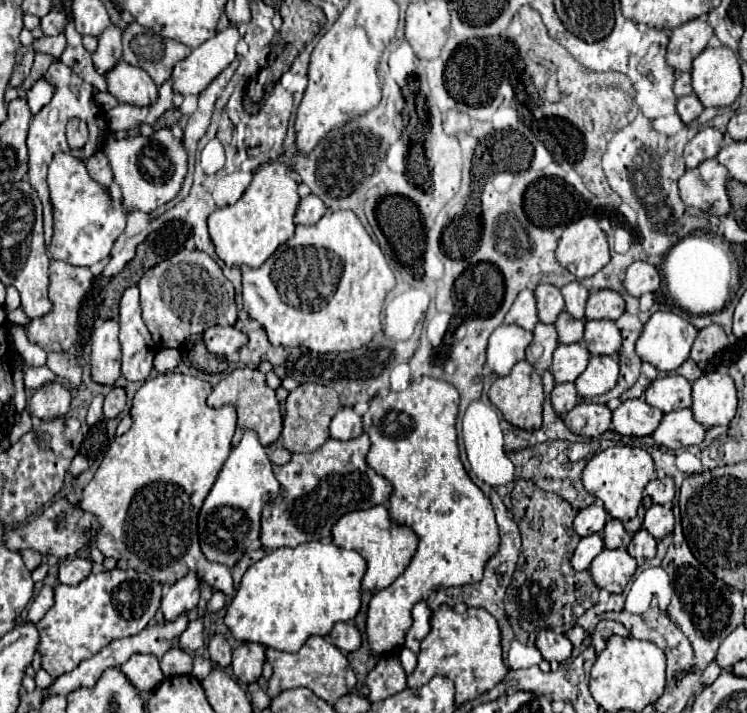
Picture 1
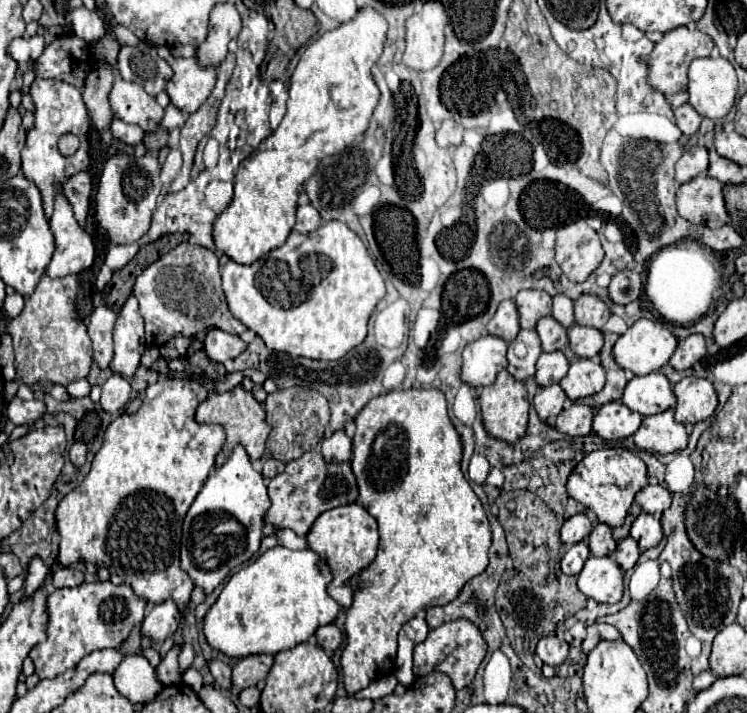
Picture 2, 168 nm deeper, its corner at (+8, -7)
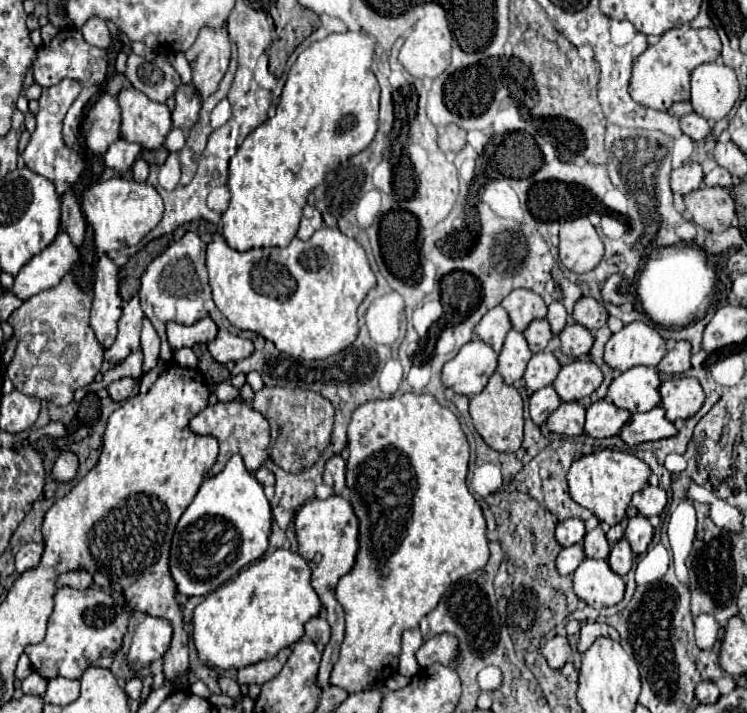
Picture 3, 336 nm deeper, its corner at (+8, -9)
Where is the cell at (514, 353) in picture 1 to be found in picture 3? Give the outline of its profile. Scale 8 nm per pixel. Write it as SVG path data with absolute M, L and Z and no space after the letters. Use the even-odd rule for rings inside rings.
M473 339L465 343L451 361L445 363L443 383L459 395L473 397L485 389L489 377L497 371L497 365L499 353L495 353L491 345Z

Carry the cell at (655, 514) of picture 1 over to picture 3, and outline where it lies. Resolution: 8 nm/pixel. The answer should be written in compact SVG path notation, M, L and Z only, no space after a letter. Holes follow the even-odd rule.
M635 515L633 519L629 519L629 525L625 529L625 537L631 543L631 549L635 555L645 553L645 549L649 547L651 539L653 539L653 527L651 527L649 519L643 515Z

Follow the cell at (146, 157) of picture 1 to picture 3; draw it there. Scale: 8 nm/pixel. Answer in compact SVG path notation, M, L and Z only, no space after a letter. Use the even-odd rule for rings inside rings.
M113 177L83 193L83 213L93 227L97 251L109 253L137 245L151 229L155 229L163 217L163 201L149 181L137 183L127 177Z

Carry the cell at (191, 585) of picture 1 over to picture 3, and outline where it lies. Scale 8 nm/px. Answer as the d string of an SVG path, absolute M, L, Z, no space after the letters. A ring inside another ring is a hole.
M147 615L145 621L139 623L135 635L133 635L133 645L129 651L129 665L133 671L139 671L153 661L159 661L165 651L169 649L171 643L171 623L161 617L151 617Z

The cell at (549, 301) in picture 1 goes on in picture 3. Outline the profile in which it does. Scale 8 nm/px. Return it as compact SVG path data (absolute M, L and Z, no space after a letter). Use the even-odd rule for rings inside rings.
M515 289L511 291L503 303L501 303L511 319L513 329L517 331L525 331L527 325L535 319L543 319L547 317L547 305L541 299L541 295L529 291L529 289Z

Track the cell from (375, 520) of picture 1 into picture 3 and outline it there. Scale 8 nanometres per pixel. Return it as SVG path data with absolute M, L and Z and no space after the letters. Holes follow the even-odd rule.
M341 497L313 499L311 503L303 505L297 511L295 533L297 533L297 541L299 541L297 551L299 551L299 555L303 555L311 563L311 569L313 569L311 585L317 591L323 605L327 607L325 615L327 615L327 621L331 625L331 641L323 651L323 659L321 659L321 667L319 667L319 675L317 675L321 689L329 689L329 675L331 675L333 665L337 661L339 645L341 645L343 633L345 633L345 621L343 621L345 613L343 613L343 607L335 599L335 585L355 565L357 551L359 551L359 519L353 511L351 503L341 499Z

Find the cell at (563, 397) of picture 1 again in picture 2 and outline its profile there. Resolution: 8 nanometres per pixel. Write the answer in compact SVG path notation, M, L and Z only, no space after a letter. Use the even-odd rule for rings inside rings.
M549 385L549 387L541 387L533 399L533 407L539 415L539 419L543 419L547 425L555 423L555 417L563 411L565 405L565 391L559 385Z

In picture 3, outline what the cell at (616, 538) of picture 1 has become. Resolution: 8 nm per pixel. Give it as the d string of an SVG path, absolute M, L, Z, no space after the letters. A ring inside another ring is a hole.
M595 527L593 531L589 531L583 539L583 549L585 549L585 555L587 557L593 557L593 559L607 559L609 557L609 543L607 543L607 537L603 533L601 527Z

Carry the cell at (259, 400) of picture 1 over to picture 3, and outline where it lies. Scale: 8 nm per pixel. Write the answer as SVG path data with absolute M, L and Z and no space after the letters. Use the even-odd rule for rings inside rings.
M231 401L231 403L215 403L207 405L201 413L197 413L191 419L191 431L197 435L213 435L219 441L219 457L213 465L213 473L219 473L225 463L231 459L231 455L239 453L245 461L247 471L257 471L267 461L267 445L269 445L269 423L267 419L255 411L251 405L243 401Z

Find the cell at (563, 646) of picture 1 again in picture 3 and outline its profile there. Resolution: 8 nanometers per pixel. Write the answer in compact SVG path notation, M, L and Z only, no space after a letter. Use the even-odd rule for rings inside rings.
M553 637L549 639L543 649L541 649L543 657L547 659L549 667L551 669L561 669L567 661L569 661L569 655L571 655L571 647L569 647L569 641L565 637Z

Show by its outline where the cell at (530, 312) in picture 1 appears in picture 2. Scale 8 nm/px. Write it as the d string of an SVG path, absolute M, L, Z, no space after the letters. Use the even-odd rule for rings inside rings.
M511 299L503 301L499 305L499 309L495 311L495 315L491 317L491 321L487 323L485 331L489 335L495 335L495 337L501 337L503 341L513 341L519 333L519 315L517 315L517 307Z

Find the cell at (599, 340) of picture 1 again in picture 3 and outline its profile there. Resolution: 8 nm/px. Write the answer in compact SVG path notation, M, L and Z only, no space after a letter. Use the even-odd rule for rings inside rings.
M573 323L573 325L567 325L561 333L559 333L559 339L561 339L561 351L565 355L573 355L573 357L581 357L581 355L587 355L593 347L593 333L579 325L579 323Z

